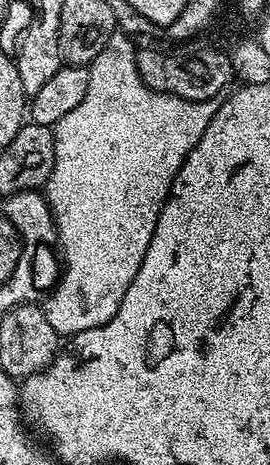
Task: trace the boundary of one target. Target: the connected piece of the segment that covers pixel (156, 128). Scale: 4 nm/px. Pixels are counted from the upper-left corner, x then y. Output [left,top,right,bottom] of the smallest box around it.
[44,31,226,336]

